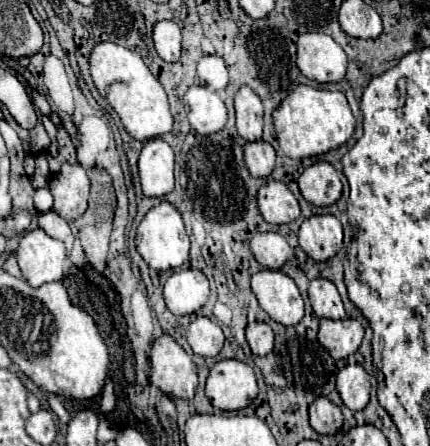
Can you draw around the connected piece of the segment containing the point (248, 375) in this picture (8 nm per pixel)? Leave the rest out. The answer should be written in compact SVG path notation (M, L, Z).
M235 359L215 363L205 385L207 399L221 411L241 411L257 397L257 393L253 369Z

